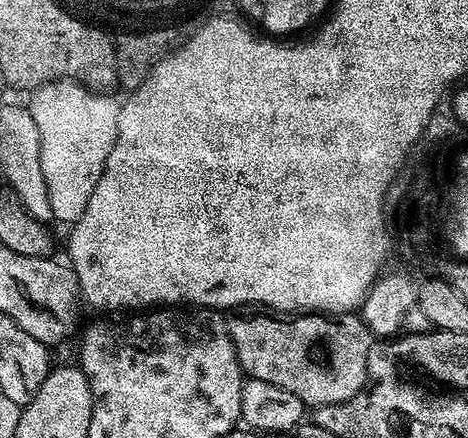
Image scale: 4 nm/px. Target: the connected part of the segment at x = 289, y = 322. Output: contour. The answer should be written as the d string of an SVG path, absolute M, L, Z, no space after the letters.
M251 304L231 309L225 319L243 375L268 380L268 384L276 384L276 388L292 392L292 396L300 399L306 408L340 404L363 393L370 369L368 352L372 333L357 313L287 312Z

